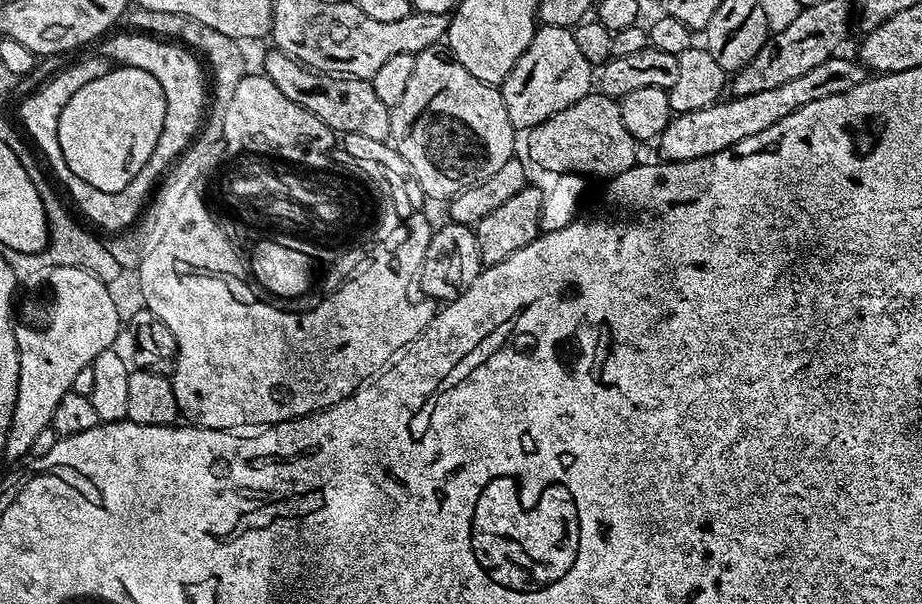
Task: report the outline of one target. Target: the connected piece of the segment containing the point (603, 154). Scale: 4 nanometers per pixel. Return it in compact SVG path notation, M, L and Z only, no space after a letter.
M589 94L578 98L578 102L566 106L566 110L558 110L558 114L546 118L546 122L527 129L526 136L527 159L532 159L542 171L551 174L583 172L589 178L615 178L638 164L638 141L622 122L619 99L610 96Z

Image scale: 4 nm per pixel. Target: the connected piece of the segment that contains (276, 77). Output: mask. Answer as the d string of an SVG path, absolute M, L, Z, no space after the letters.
M269 50L265 54L262 72L270 78L270 82L274 82L274 86L278 86L278 90L282 90L282 94L286 94L286 98L290 98L295 104L301 104L333 133L361 132L379 140L391 137L392 113L389 105L383 104L378 94L374 94L371 80L316 72L293 56L275 50Z

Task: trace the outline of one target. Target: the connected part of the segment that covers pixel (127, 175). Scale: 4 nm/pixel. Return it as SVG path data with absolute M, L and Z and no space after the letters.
M116 66L102 74L102 78L86 82L86 86L82 86L82 90L75 92L70 102L66 102L58 118L58 145L62 148L66 165L83 182L98 190L118 192L131 182L154 153L165 118L166 98L162 94L162 86L158 86L158 78L154 78L154 74L146 74L146 70Z

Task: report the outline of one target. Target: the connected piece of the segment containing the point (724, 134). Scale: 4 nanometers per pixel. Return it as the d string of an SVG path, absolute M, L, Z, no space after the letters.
M837 54L814 66L814 70L806 70L806 74L785 82L783 86L773 86L771 90L761 90L758 94L724 98L702 110L673 115L658 141L660 152L664 155L661 157L665 161L675 162L713 156L742 142L742 138L750 138L750 134L762 134L762 130L774 126L774 122L782 122L786 114L794 114L794 110L806 106L806 102L818 102L818 98L830 98L830 94L854 90L854 86L869 79L869 76L869 69L859 59L847 60L844 54Z

